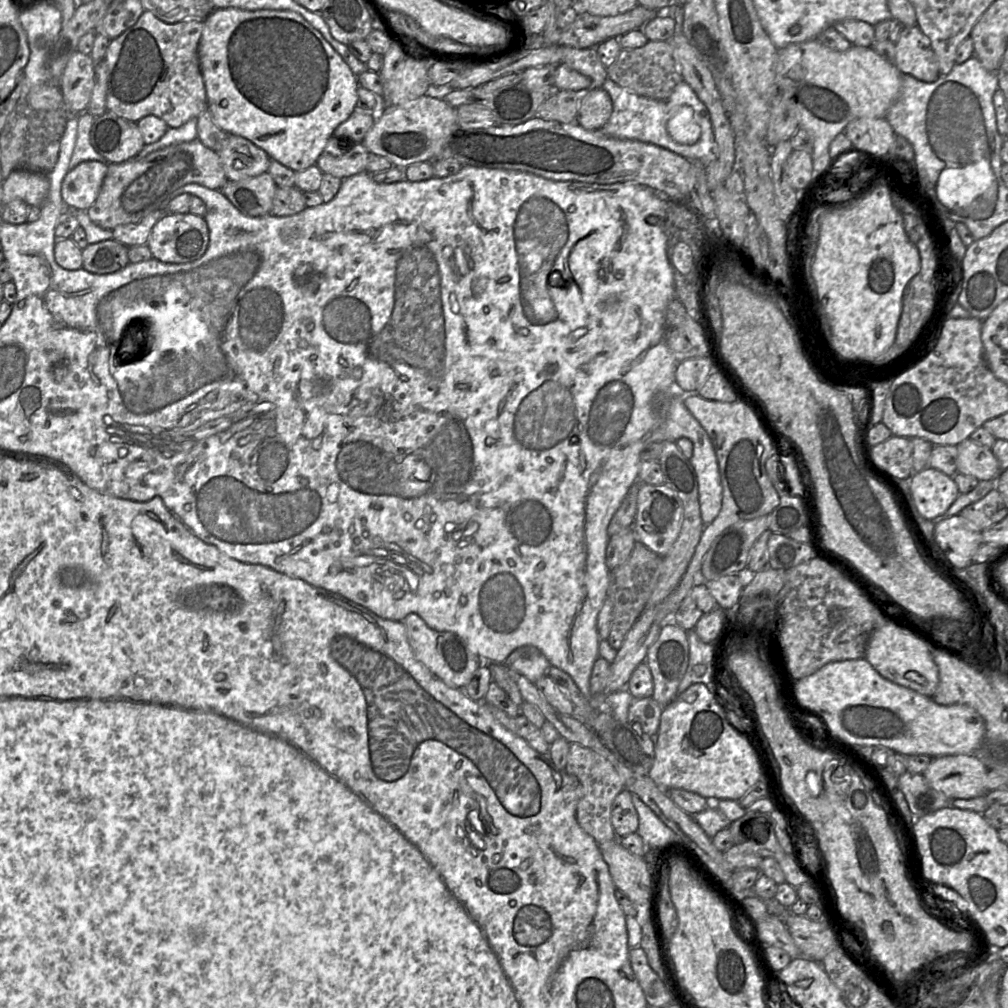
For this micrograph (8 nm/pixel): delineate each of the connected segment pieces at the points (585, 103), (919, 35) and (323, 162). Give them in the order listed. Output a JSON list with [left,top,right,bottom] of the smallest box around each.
[[575,88,613,131],[893,26,940,83],[316,136,369,179]]

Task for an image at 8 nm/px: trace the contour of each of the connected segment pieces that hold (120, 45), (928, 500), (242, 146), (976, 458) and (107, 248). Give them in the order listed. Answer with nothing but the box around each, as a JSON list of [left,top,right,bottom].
[[105,10,207,128],[910,466,960,520],[217,134,270,181],[957,438,1002,481],[82,239,129,274]]

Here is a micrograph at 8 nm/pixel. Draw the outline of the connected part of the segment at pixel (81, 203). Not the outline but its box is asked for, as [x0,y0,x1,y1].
[61,161,108,210]

